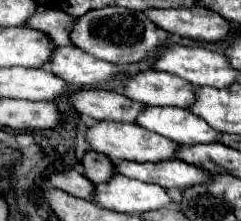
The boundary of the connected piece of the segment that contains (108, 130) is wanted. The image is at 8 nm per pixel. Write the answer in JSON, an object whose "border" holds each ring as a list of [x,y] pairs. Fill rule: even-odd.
{"border":[[[110,120],[96,122],[88,130],[86,138],[88,138],[88,144],[92,146],[92,150],[96,150],[100,154],[106,154],[114,162],[118,162],[118,160],[134,160],[134,162],[174,160],[176,150],[180,150],[180,144],[176,144],[168,138],[162,138],[160,134],[154,134],[152,130],[144,130],[138,124],[122,124],[122,122],[110,122]]]}

